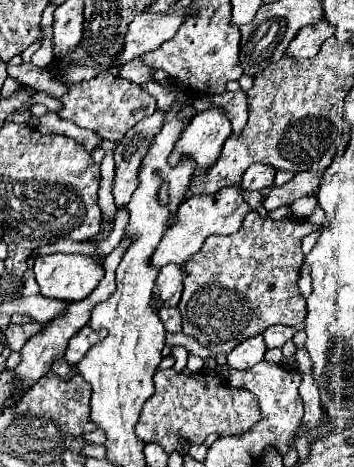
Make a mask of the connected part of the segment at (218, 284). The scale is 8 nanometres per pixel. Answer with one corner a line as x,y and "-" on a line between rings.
251,211
241,231
233,235
211,235
205,239
203,247
189,259
183,267
187,277
183,281
183,297
179,301
179,309
183,315
183,333
193,335
203,347
211,353
229,353
233,347
243,343
245,339
259,335
269,325
301,325
305,319
305,301
301,299
297,279
299,269
305,259
301,251
301,237
317,231
317,225
307,219
263,219
257,211

